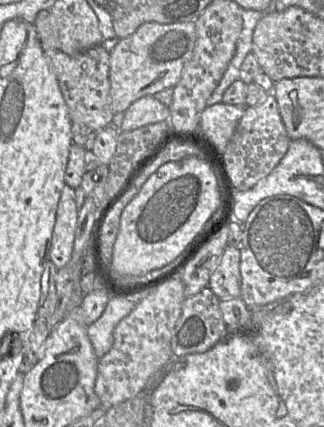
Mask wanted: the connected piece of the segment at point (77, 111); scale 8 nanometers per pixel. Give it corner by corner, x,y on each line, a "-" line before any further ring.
96,45
78,55
68,55
58,49
43,50
51,63
58,84
69,108
71,122
81,122
92,131
101,131
112,124
109,54
102,45

